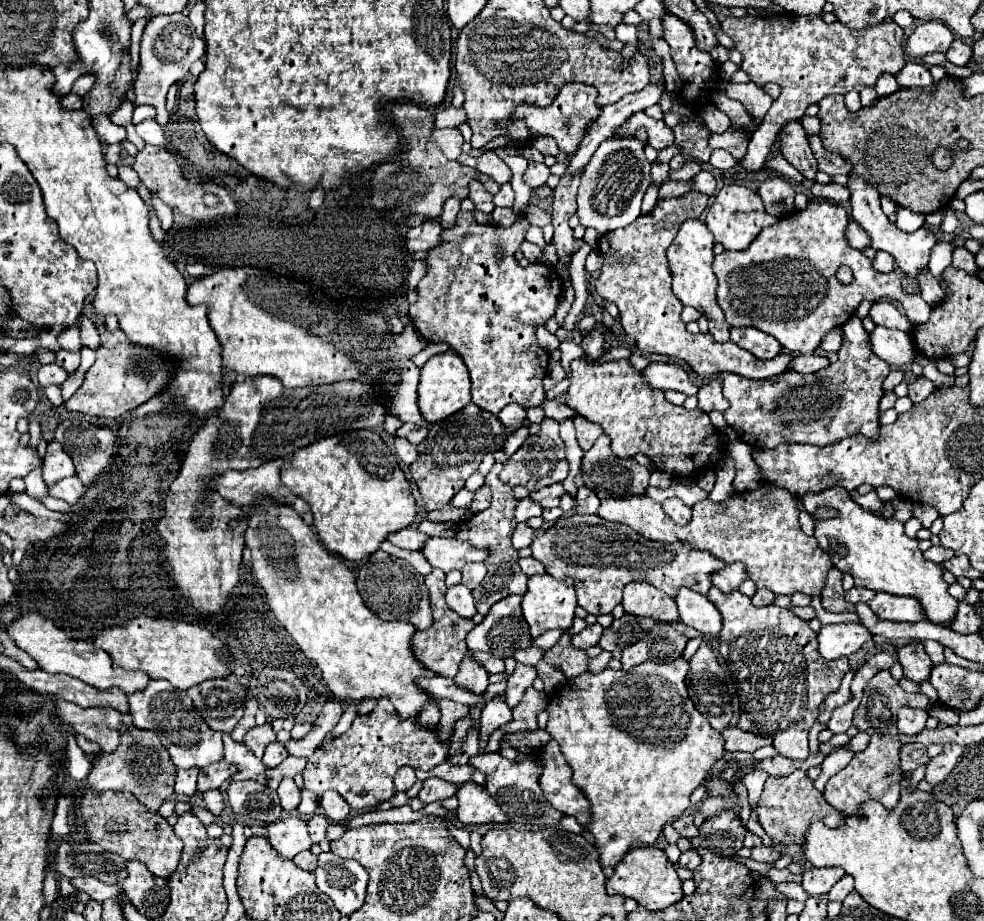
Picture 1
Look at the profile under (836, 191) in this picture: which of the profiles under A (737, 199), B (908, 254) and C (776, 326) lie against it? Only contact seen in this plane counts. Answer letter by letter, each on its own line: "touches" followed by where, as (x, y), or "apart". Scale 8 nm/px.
A: apart
B: touches (849, 192)
C: touches (832, 202)

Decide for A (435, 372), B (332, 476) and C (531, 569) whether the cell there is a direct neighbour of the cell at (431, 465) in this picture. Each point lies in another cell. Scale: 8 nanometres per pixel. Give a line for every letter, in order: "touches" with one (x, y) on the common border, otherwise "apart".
A: touches (440, 421)
B: touches (408, 475)
C: apart

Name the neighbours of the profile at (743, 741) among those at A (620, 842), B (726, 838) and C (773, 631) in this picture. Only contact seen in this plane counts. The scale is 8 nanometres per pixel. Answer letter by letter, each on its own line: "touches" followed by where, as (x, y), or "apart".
A: touches (723, 741)
B: apart
C: touches (756, 734)

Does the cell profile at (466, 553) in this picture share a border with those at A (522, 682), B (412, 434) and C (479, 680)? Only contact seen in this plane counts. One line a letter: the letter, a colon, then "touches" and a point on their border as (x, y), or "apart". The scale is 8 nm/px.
A: apart
B: apart
C: apart

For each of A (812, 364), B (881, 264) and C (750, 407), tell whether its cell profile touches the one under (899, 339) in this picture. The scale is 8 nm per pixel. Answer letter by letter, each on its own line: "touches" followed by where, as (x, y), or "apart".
A: apart
B: apart
C: touches (876, 354)

